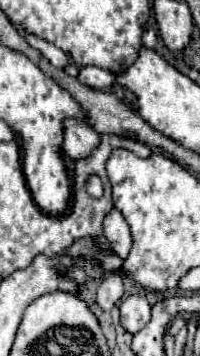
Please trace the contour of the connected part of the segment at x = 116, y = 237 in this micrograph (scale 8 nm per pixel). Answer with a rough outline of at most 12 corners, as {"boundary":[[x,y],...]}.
{"boundary":[[114,208],[104,220],[104,236],[126,260],[132,248],[130,226]]}

